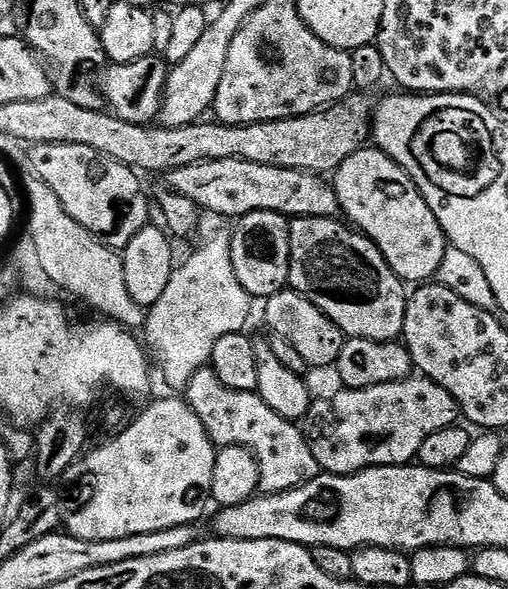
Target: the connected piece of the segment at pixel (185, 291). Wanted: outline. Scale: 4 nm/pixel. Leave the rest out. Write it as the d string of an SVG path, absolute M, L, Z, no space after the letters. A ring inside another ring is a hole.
M228 232L215 234L210 241L203 242L182 265L180 262L174 268L163 295L159 295L154 305L148 306L143 330L143 337L146 337L144 340L155 358L156 368L157 365L161 368L161 377L169 388L166 390L183 391L191 379L195 379L195 371L208 366L211 351L215 351L215 343L219 343L223 335L239 333L246 328L244 325L249 321L249 304L249 293L243 291L243 283L239 283L235 267L231 267L231 239Z

